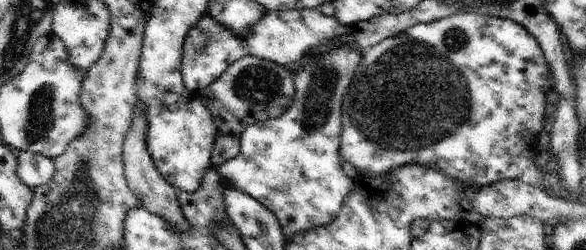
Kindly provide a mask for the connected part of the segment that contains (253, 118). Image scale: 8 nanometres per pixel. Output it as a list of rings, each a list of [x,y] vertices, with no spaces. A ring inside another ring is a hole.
[[[244,56],[233,62],[211,86],[198,93],[202,103],[210,110],[218,130],[211,159],[213,169],[238,155],[241,135],[247,127],[280,117],[291,106],[296,91],[295,74],[287,66],[276,62]]]

